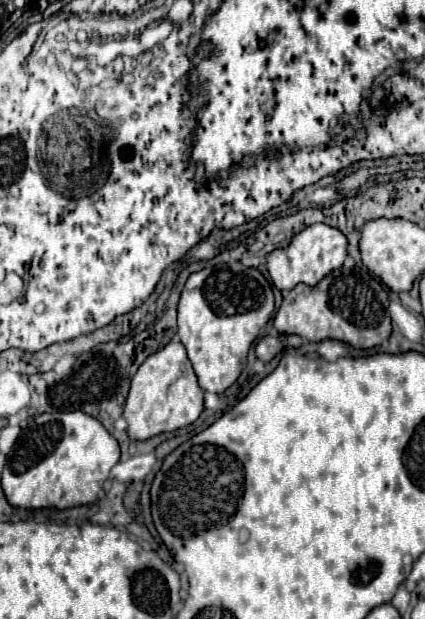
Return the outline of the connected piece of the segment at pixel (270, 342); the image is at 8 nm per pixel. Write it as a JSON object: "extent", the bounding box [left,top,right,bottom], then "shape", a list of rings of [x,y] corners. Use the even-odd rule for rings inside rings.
{"extent":[255,334,285,362],"shape":[[[267,334],[259,340],[259,344],[255,346],[255,354],[259,360],[263,362],[269,362],[275,358],[275,354],[279,354],[283,350],[285,342],[281,342],[279,336],[273,336],[273,334]]]}

